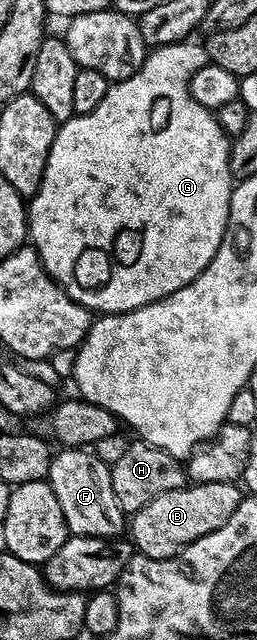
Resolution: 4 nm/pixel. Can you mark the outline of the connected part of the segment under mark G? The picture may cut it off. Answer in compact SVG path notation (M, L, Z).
M158 46L153 49L152 54L147 55L146 63L136 74L132 74L129 80L119 80L111 83L108 94L104 98L104 102L100 102L100 106L96 106L96 110L92 110L88 115L65 121L64 126L59 127L58 137L52 142L52 150L50 151L50 162L44 170L44 178L40 182L40 190L36 190L34 196L29 197L29 205L31 208L28 212L28 220L32 225L32 231L29 233L28 240L32 247L37 250L40 262L44 266L44 270L57 284L63 288L68 294L68 298L72 298L80 306L84 306L92 314L109 314L111 312L127 312L133 308L140 306L148 306L152 302L156 302L160 298L168 298L168 294L176 294L176 290L180 290L184 286L188 286L188 282L192 282L202 273L208 266L210 258L216 254L218 242L224 238L224 230L226 229L226 213L228 211L228 184L226 188L226 180L228 181L228 147L232 140L225 129L222 128L220 122L212 118L209 111L203 110L200 102L196 102L196 98L190 97L188 94L188 81L193 74L194 69L200 69L210 64L210 55L204 46L198 48L186 48L187 46Z

